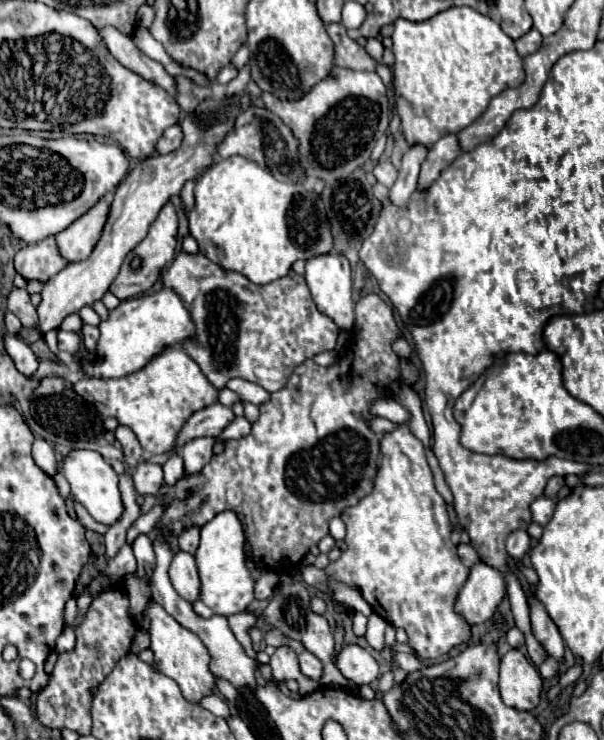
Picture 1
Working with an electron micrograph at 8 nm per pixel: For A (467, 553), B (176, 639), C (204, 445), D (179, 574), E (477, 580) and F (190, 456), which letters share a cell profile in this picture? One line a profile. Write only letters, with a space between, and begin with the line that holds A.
A
B
C F
D
E

